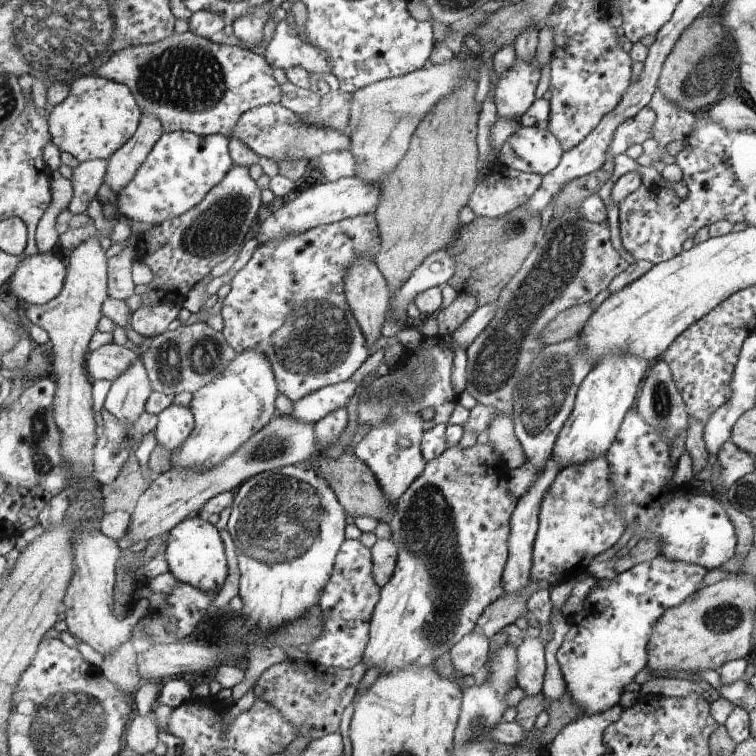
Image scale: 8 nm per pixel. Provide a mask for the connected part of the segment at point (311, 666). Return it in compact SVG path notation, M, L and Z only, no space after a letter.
M287 658L266 669L253 688L256 698L270 702L282 711L293 726L299 728L299 735L313 740L337 733L345 708L353 702L359 682L365 678L370 666L358 664L353 670L327 668L313 660L305 661Z

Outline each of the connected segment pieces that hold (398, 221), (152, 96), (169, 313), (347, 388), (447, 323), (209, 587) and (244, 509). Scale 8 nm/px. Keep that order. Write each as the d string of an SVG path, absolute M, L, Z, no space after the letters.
M462 86L446 96L423 119L415 132L410 144L410 152L400 162L399 166L383 180L383 202L379 204L376 214L379 216L379 230L383 236L383 250L379 252L376 263L390 284L392 295L413 276L413 273L431 254L449 248L460 227L459 212L463 206L468 206L479 181L479 118L482 105L475 102L477 86L467 88Z
M191 30L185 34L176 32L155 44L119 50L111 60L95 70L95 75L127 84L138 99L142 112L155 114L163 122L165 133L181 131L195 132L203 137L219 133L231 136L243 114L257 107L281 103L283 100L282 85L275 80L273 67L264 56L247 48L213 43L211 39L199 36Z
M157 304L155 306L141 307L133 312L131 328L142 337L158 337L169 330L171 322L177 320L179 310L184 304Z
M348 379L334 385L314 391L305 398L293 402L291 416L303 420L303 422L317 423L331 412L339 408L347 408L347 404L353 400L359 386L358 379Z
M460 294L449 308L441 308L438 311L435 317L438 323L438 335L452 335L479 307L474 296Z
M200 516L181 521L171 530L165 560L170 571L180 582L192 584L195 588L215 596L223 590L231 574L222 532L217 530L217 526Z
M310 462L287 465L246 480L236 491L231 507L227 529L237 544L241 580L240 598L243 608L240 613L245 618L248 638L264 640L275 634L277 628L297 622L319 605L319 598L331 580L335 563L341 552L347 528L347 512L338 495L327 484L325 477L319 476Z

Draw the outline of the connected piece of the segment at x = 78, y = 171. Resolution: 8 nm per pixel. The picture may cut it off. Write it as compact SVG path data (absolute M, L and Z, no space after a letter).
M109 158L89 160L73 168L73 178L70 182L74 197L69 206L73 212L76 212L75 214L85 213L87 206L95 200L107 176L107 168L109 168Z

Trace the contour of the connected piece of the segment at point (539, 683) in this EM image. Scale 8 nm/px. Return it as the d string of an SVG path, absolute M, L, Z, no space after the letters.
M540 636L524 638L519 646L519 674L517 685L527 695L538 695L543 690L543 680L547 672L545 662L545 642Z

